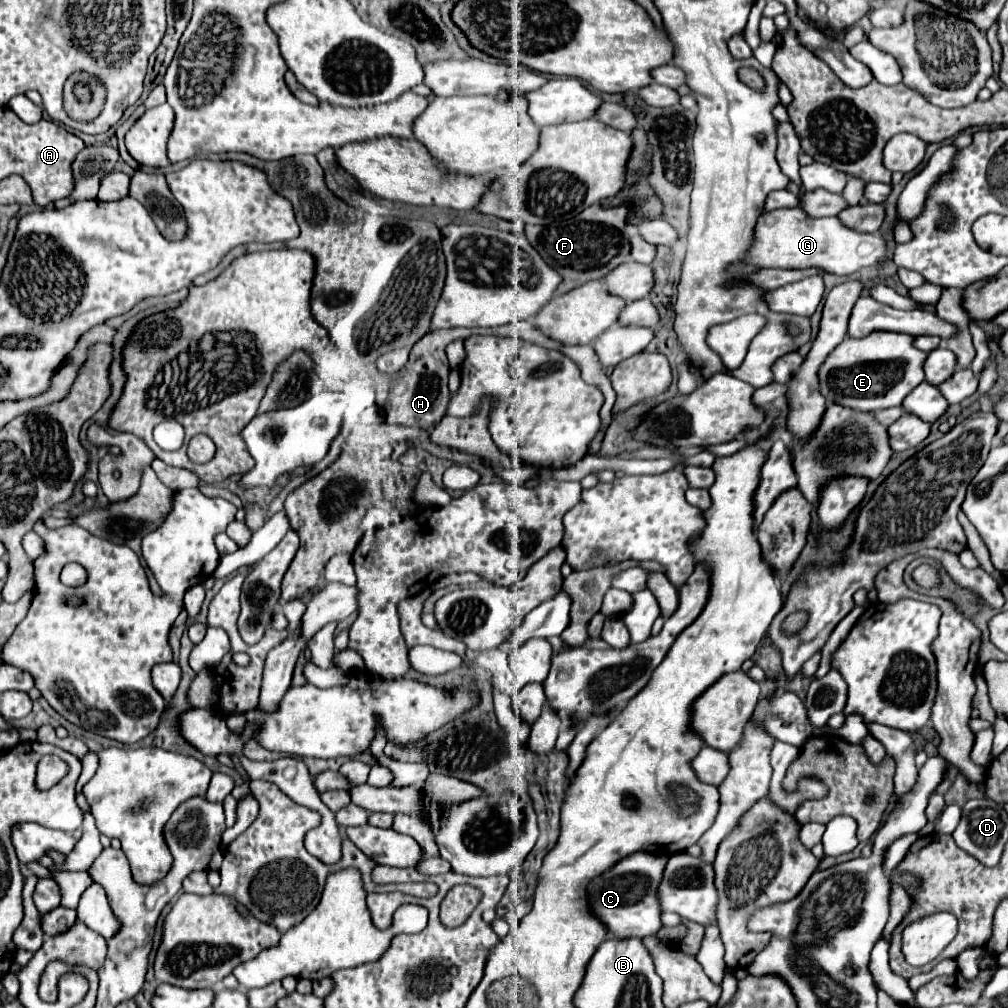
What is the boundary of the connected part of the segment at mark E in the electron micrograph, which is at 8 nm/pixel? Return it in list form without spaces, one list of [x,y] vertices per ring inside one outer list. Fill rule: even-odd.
[[[873,332],[865,338],[845,338],[821,364],[819,368],[819,392],[827,402],[837,402],[839,406],[849,406],[851,410],[861,412],[875,412],[883,408],[901,406],[903,398],[923,382],[923,360],[925,352],[913,348],[913,336],[901,334],[901,332]]]

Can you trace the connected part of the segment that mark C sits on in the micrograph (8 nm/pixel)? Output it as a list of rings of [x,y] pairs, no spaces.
[[[637,852],[629,858],[621,858],[621,862],[615,862],[609,872],[597,876],[587,886],[585,898],[589,910],[603,926],[607,926],[607,932],[611,932],[615,938],[643,938],[661,930],[657,884],[661,882],[665,862],[667,856],[659,856],[653,852]]]

